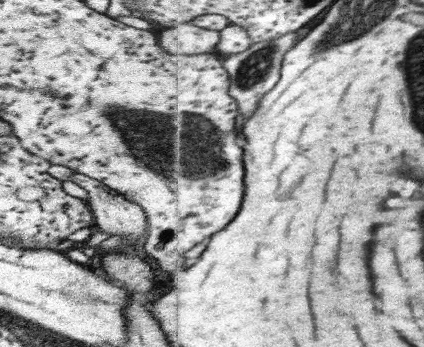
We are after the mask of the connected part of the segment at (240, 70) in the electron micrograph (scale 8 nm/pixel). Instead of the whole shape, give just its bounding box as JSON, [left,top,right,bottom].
[225,31,301,117]

